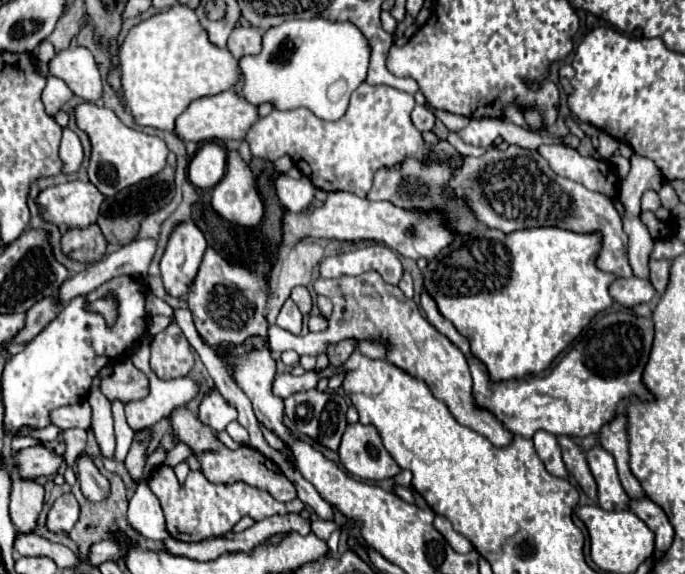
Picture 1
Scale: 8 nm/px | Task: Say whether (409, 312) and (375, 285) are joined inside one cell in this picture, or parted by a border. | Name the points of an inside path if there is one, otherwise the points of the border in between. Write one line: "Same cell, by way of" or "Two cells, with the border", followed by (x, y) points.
Same cell, by way of (388, 304)

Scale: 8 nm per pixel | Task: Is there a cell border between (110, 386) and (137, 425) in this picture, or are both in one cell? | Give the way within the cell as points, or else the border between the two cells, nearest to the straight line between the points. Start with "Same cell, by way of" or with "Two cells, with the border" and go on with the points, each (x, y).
Two cells, with the border (124, 405), (133, 402), (133, 400), (143, 400), (143, 398), (149, 395), (148, 377), (134, 366), (130, 358)

